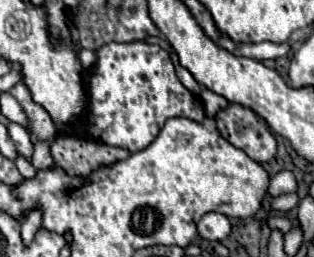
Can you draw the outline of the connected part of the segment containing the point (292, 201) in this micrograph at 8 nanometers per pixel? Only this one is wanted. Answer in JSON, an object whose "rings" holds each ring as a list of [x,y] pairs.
{"rings":[[[282,194],[282,196],[272,198],[272,202],[270,202],[270,208],[280,210],[280,212],[292,210],[294,206],[298,206],[298,196],[296,194]]]}

